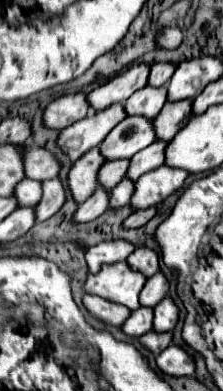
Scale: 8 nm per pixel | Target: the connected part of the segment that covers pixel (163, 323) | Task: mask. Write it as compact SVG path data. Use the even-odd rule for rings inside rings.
M169 295L163 301L159 301L159 305L155 305L155 321L153 321L155 331L173 331L177 319L179 319L179 309Z

